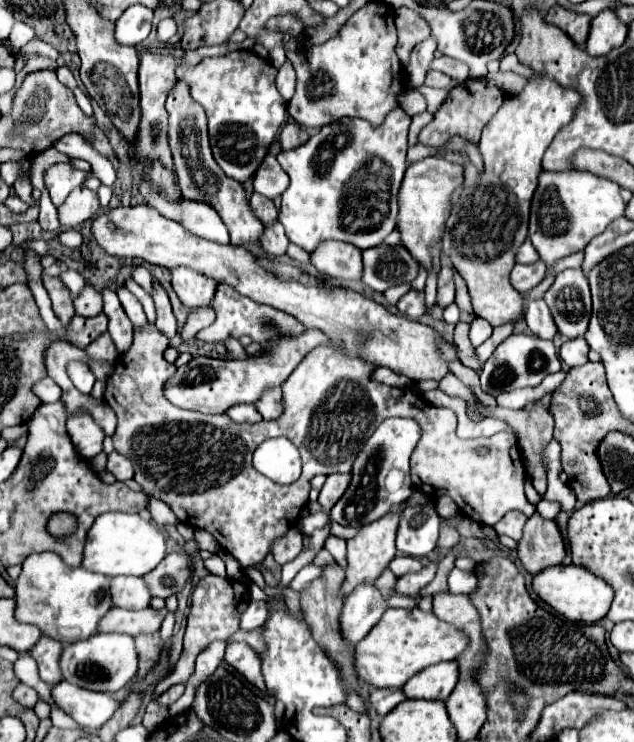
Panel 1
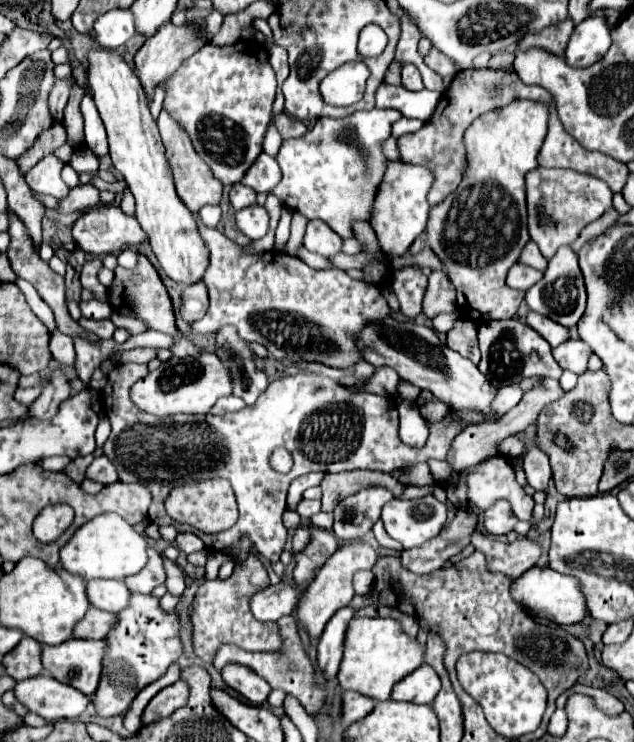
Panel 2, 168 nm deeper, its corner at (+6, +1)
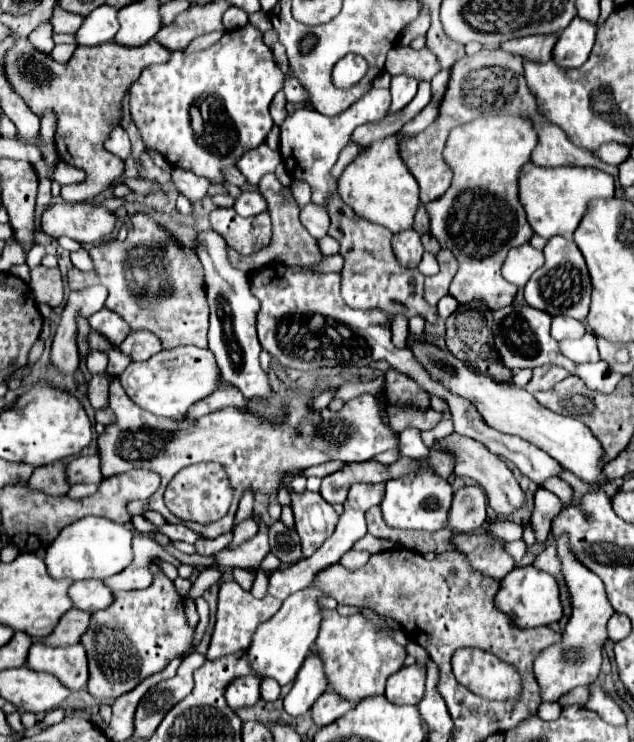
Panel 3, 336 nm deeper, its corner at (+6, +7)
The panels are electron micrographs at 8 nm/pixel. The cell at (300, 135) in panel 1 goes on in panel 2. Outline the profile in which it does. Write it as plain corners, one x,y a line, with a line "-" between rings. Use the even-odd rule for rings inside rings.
284,112
274,114
274,116
272,116
272,122
274,122
274,126
278,128
278,132
280,132
282,138
294,138
294,136
298,138
298,136
302,136
302,134
306,132
306,126
304,126
298,118
288,116
288,114
284,114

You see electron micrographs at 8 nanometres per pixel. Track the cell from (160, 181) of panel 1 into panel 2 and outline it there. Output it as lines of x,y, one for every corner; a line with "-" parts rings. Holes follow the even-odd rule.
94,44
90,50
90,88
108,132
110,158
114,168
124,176
128,190
136,198
136,218
142,230
148,234
164,272
182,284
194,284
202,280
208,266
208,250
202,238
198,238
192,212
184,206
182,200
178,200
170,168
166,166
158,126
150,116
148,98
140,86
138,76
120,56

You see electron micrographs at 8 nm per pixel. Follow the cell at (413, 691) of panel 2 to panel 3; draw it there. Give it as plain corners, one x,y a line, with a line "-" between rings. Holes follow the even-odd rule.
412,664
394,672
386,682
386,698
394,704
418,704
426,690
426,666

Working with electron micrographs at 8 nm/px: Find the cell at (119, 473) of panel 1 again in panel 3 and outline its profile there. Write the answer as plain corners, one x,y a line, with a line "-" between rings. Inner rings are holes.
98,454
94,456
78,456
68,464
68,480
70,484
100,484
102,482
100,460

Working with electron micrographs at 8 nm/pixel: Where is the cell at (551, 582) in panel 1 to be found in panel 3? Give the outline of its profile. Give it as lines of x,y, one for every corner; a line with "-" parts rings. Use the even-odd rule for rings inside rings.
520,566
514,568
506,578
500,582
500,590
496,594
496,606
502,612
508,612
516,626
534,628
534,626
548,626
552,622
560,622
564,616
564,606
560,600
560,586
554,576
542,572
534,566

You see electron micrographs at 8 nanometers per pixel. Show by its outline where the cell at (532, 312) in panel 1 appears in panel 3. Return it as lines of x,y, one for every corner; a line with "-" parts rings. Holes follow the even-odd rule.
554,316
552,318
552,328
550,328
550,334
554,336
554,340
564,340
564,338
578,338
586,332
584,324
574,320
574,318
568,318
568,316

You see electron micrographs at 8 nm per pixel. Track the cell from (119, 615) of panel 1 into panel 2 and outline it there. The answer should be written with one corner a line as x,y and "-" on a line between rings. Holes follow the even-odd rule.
88,608
86,616
82,620
78,620
78,624
74,626
72,636
74,638
86,638
86,640
100,640
106,636
110,626
114,624
114,618
116,618
114,614
106,614
102,610

